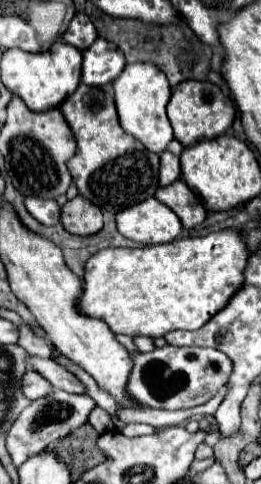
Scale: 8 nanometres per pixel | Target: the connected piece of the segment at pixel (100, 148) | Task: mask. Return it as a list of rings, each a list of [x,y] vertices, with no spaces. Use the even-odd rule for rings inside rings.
[[[79,84],[59,110],[77,140],[77,152],[67,162],[67,168],[81,196],[101,210],[121,212],[155,194],[159,188],[159,156],[151,154],[137,138],[119,126],[115,102],[107,90]]]

